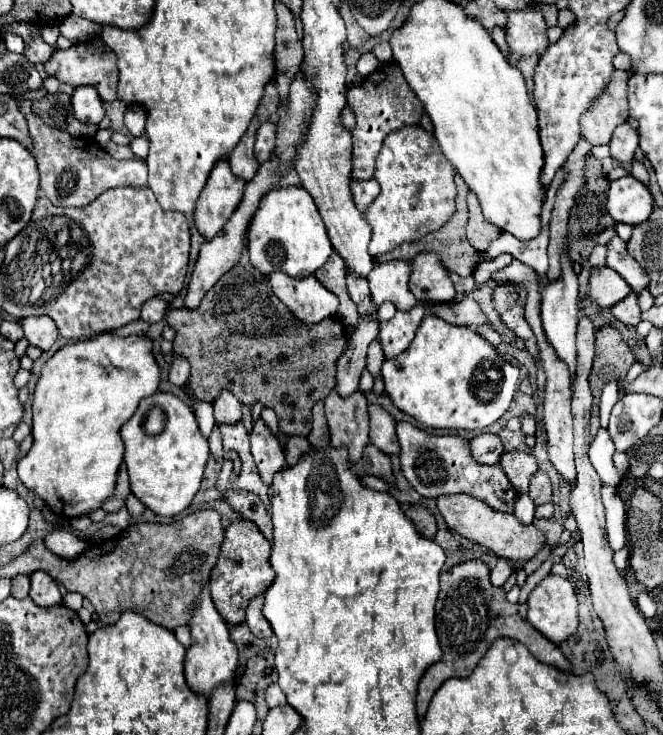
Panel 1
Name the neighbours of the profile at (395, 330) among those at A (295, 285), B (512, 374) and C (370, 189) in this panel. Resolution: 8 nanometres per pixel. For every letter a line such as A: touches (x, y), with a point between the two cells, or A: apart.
A: apart
B: touches (411, 339)
C: apart

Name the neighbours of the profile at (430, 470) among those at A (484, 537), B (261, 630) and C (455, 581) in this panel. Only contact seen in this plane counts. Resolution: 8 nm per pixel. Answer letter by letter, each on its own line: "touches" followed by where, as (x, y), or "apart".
A: touches (477, 498)
B: apart
C: apart

